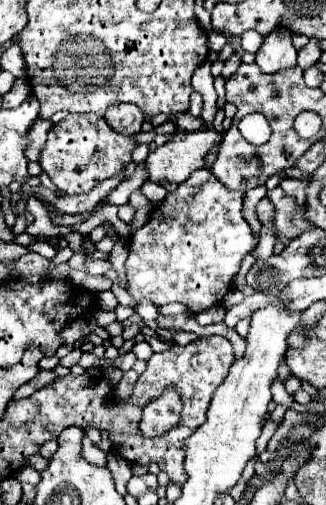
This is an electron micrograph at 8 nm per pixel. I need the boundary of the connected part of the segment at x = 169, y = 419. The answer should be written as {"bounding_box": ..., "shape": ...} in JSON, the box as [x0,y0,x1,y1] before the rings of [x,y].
{"bounding_box":[138,386,182,438],"shape":[[[168,386],[158,398],[148,402],[142,410],[142,420],[138,424],[144,438],[158,438],[178,426],[182,412],[182,398],[176,386]]]}

